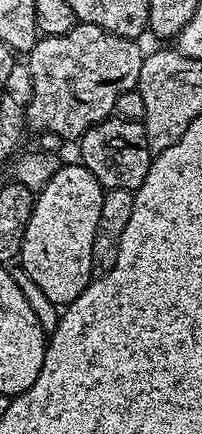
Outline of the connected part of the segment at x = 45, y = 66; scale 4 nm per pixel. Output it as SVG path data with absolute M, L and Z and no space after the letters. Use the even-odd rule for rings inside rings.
M77 22L74 29L70 29L70 33L62 33L61 35L46 35L37 38L36 44L31 51L27 52L28 59L28 75L32 78L32 100L26 103L26 123L29 128L33 127L33 132L39 133L49 131L50 133L58 133L65 141L79 140L85 131L89 131L96 123L101 123L104 119L109 118L112 106L123 97L127 91L135 92L138 87L140 78L140 70L144 64L145 52L140 51L141 44L135 39L127 39L126 37L118 37L114 33L110 33L106 29L102 29L98 25L90 25L89 23Z

